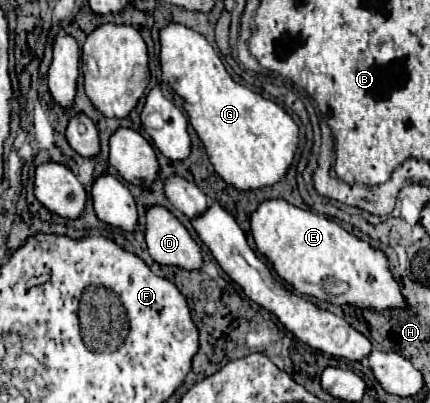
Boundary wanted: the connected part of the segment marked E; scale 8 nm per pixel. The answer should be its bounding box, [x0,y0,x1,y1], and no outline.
[250,200,408,312]

